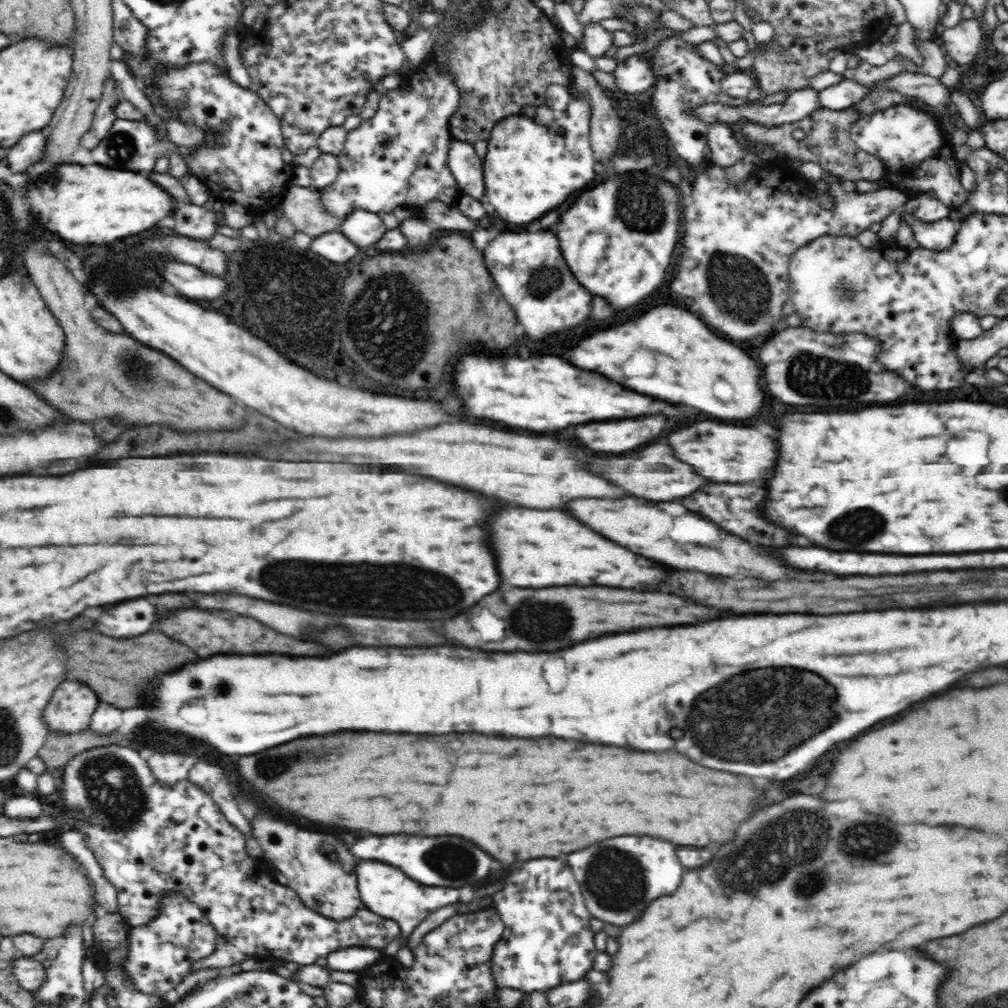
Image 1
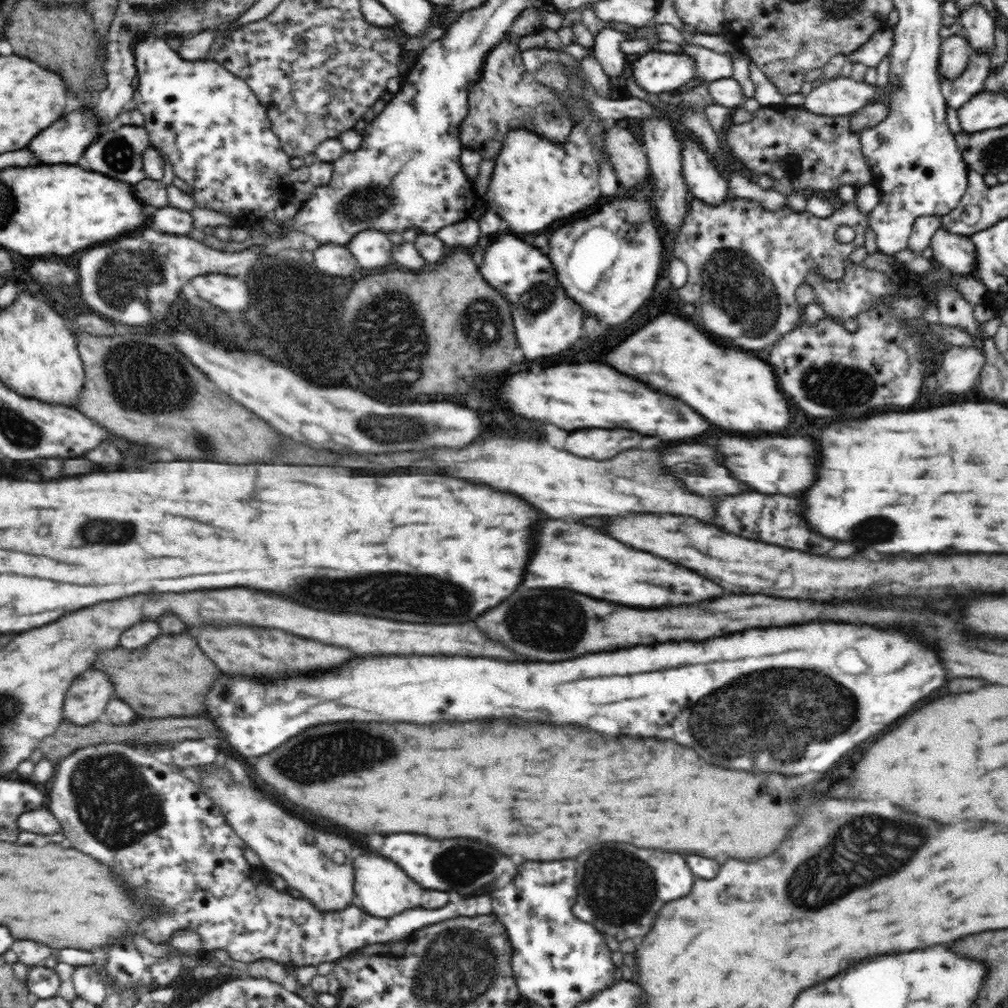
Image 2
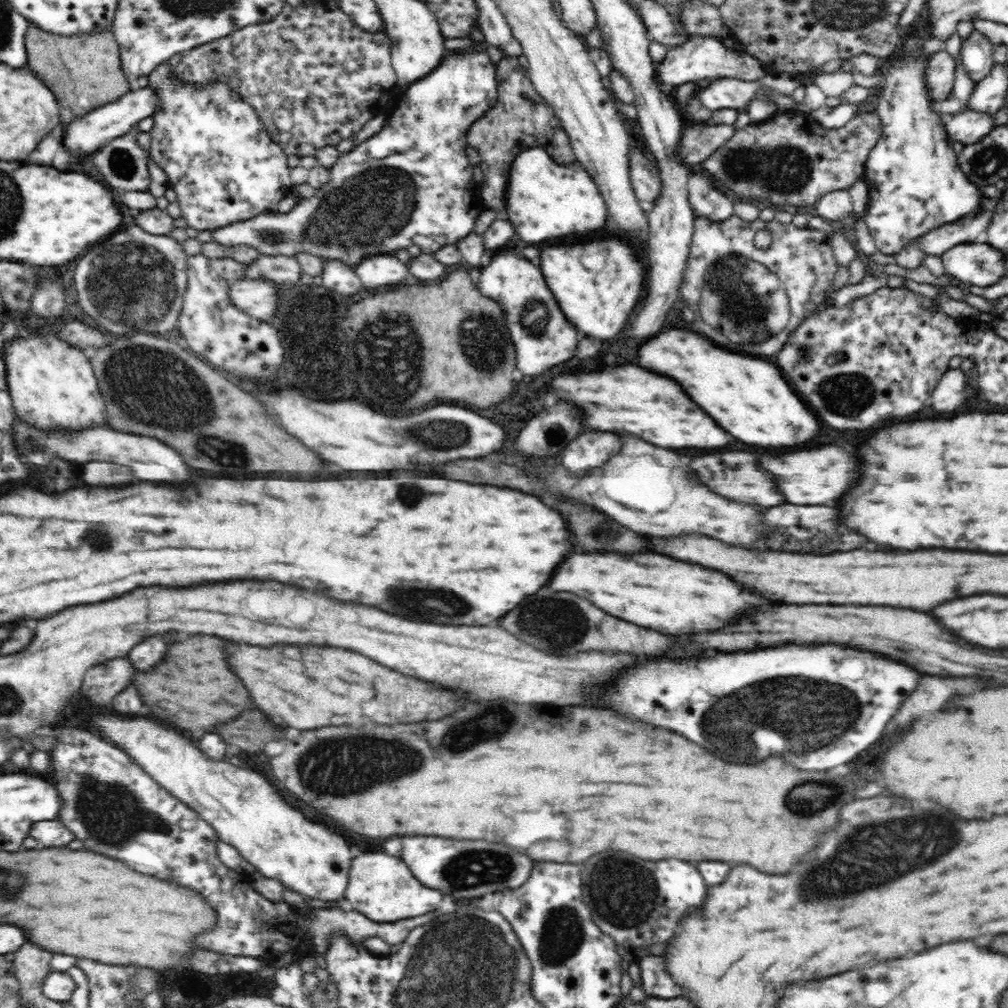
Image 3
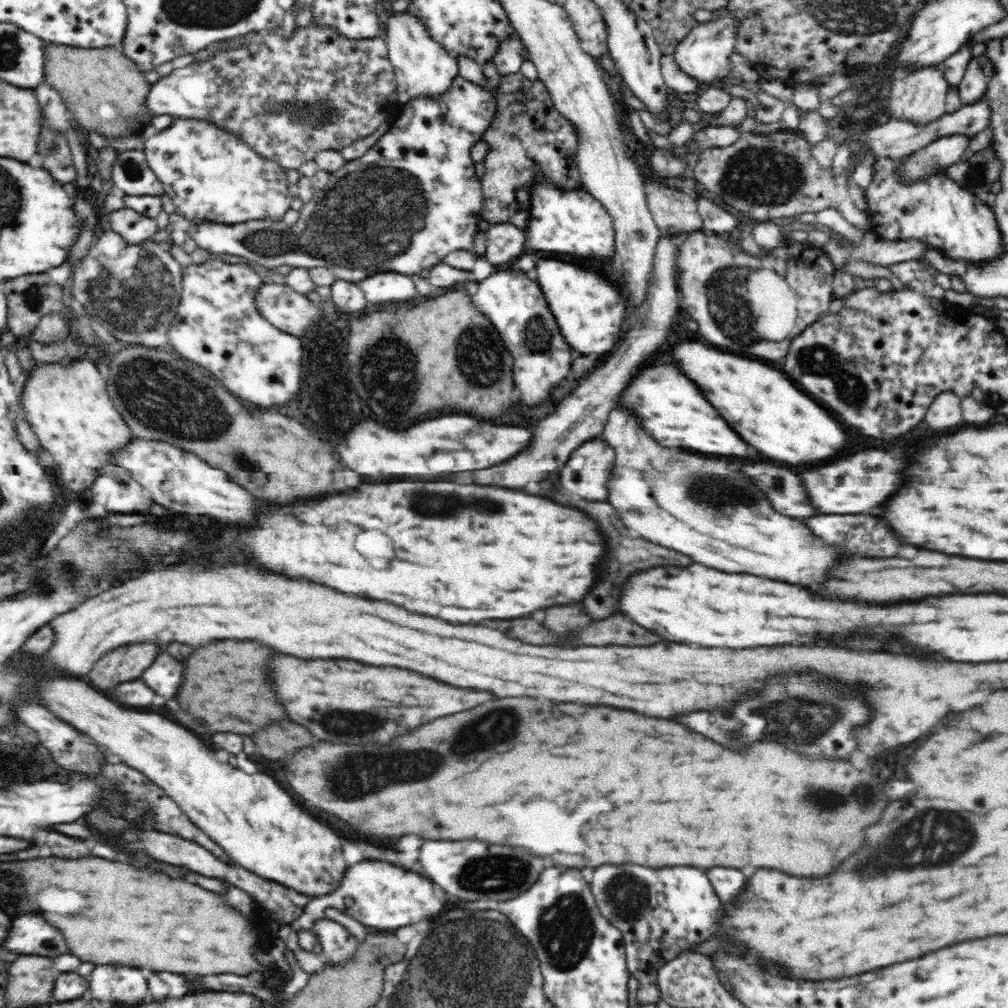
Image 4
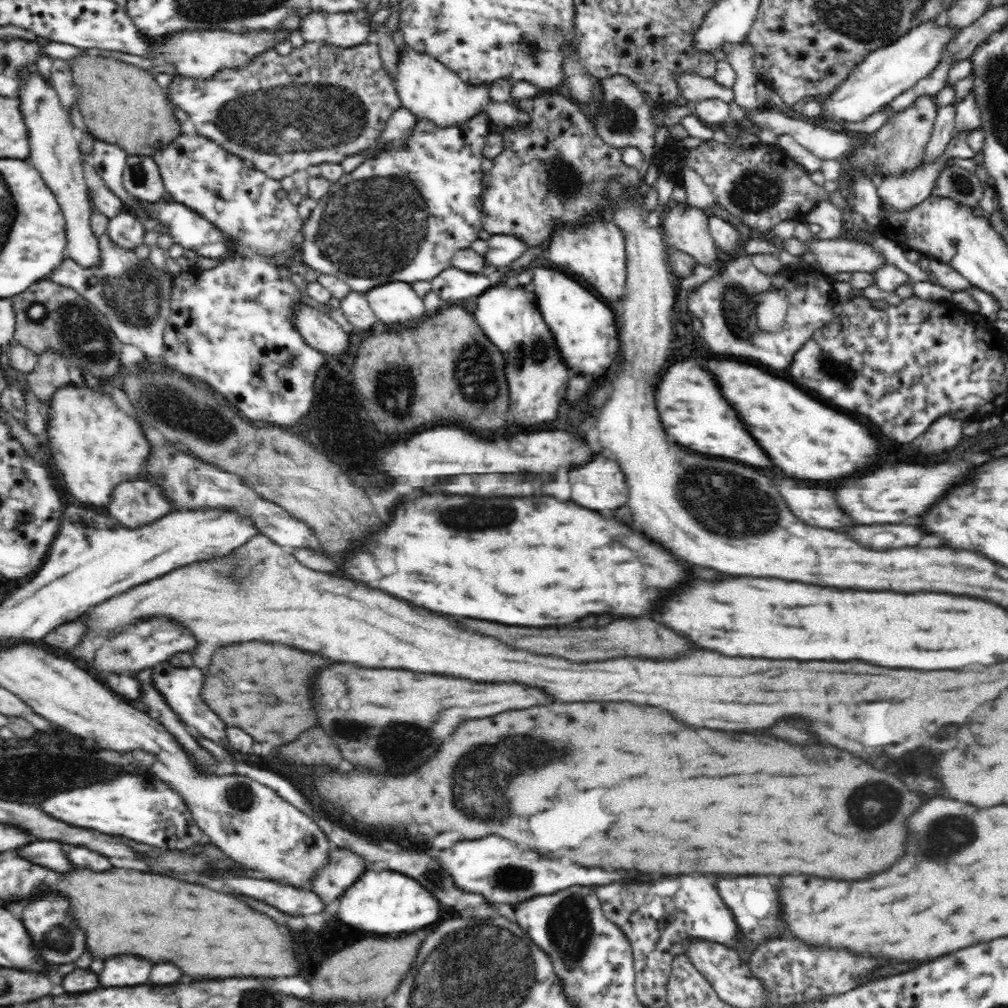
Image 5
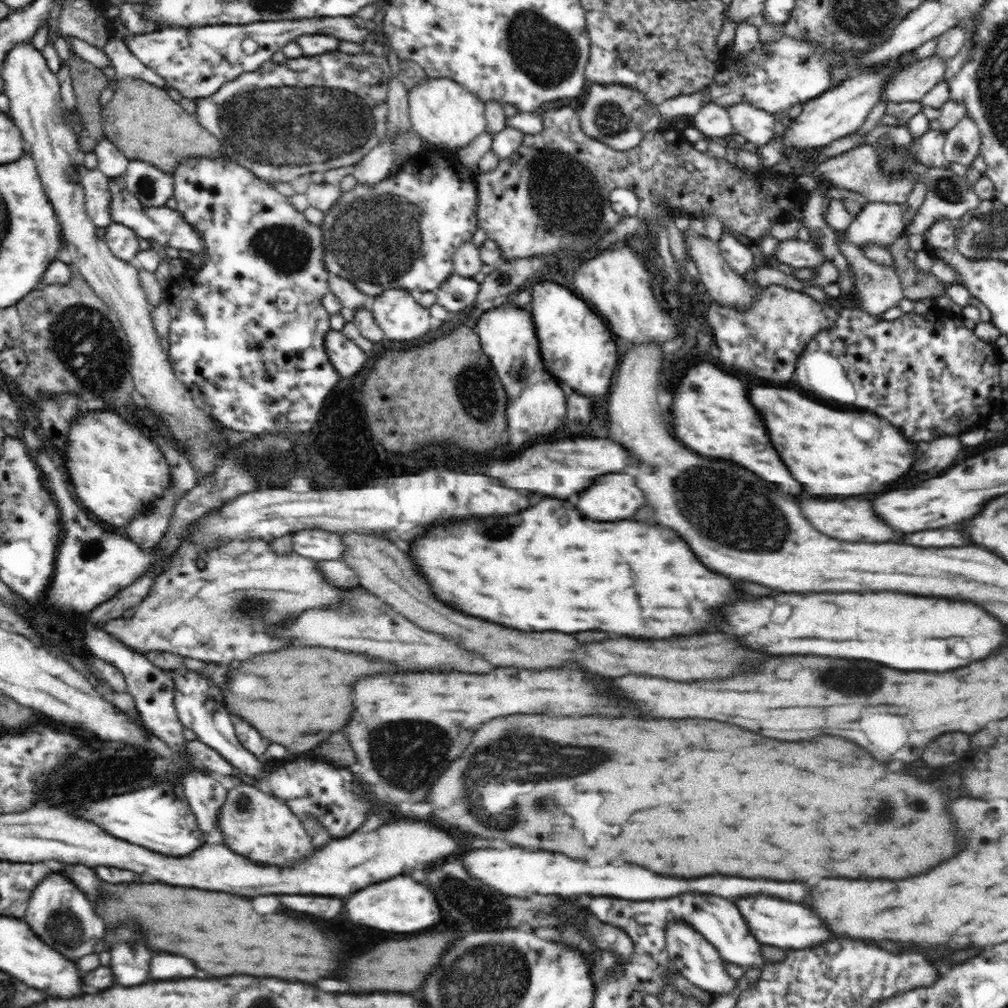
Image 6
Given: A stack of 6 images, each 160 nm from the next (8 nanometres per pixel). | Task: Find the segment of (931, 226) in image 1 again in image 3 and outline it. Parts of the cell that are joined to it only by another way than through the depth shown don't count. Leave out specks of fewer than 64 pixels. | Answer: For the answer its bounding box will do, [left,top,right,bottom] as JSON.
[941,243,1006,288]

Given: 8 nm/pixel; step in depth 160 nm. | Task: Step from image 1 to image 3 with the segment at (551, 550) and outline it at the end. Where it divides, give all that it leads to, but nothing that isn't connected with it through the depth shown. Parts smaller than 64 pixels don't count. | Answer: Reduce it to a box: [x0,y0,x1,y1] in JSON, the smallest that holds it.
[548,552,774,636]

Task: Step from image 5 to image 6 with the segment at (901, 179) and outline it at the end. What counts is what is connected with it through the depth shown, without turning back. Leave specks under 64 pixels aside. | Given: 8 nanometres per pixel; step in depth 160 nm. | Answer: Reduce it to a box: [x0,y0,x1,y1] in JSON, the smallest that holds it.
[843,203,907,249]

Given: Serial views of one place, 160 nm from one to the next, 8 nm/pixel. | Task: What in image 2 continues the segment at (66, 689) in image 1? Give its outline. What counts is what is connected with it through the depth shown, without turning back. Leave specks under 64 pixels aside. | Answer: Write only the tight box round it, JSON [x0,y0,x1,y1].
[63,669,115,727]

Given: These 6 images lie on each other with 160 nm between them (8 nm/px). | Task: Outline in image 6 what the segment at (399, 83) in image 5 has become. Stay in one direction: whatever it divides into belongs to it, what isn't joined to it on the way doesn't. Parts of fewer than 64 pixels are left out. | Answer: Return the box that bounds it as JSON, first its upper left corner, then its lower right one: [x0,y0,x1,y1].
[408,78,485,153]

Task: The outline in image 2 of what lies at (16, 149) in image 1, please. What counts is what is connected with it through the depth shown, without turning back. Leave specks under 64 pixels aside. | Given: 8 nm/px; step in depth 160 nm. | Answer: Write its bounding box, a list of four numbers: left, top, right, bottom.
[28,108,104,165]

